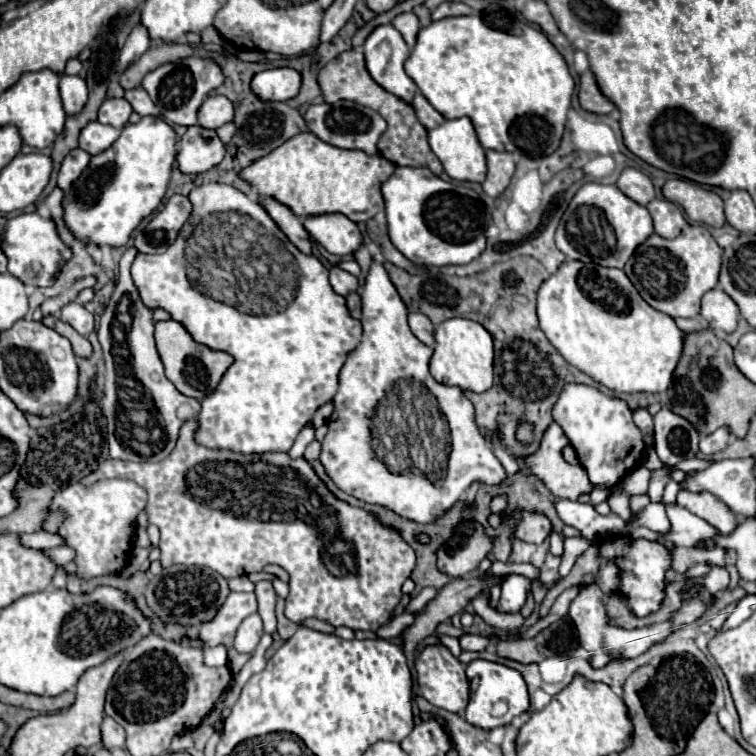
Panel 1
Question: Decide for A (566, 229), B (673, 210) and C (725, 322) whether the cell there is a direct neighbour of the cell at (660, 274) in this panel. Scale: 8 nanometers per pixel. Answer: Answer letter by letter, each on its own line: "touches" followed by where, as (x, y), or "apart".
A: touches (636, 248)
B: touches (671, 238)
C: touches (701, 299)

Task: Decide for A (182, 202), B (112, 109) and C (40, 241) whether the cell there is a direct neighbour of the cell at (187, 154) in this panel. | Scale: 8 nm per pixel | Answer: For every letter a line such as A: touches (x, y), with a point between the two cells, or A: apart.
A: apart
B: apart
C: apart

